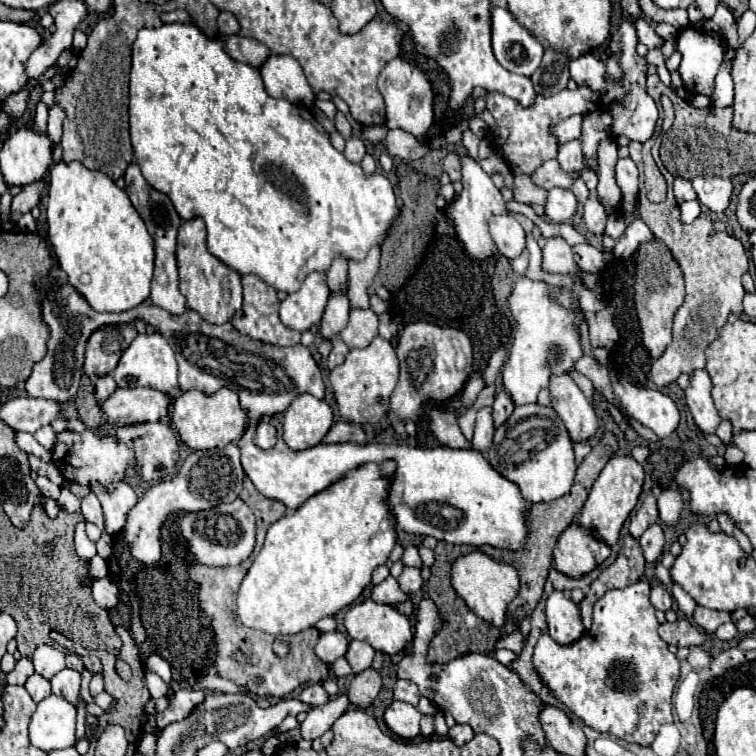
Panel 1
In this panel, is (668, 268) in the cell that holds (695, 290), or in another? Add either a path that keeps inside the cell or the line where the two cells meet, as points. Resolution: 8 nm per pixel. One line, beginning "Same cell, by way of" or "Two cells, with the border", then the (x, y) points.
Two cells, with the border (652, 234), (668, 245), (676, 262), (682, 267), (685, 280), (685, 298), (674, 314), (672, 343), (663, 351), (663, 354), (658, 359), (655, 359)

